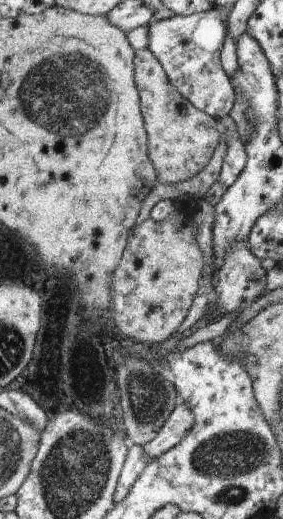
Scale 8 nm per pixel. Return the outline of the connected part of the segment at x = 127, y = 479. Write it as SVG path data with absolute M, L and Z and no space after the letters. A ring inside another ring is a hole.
M133 444L129 448L127 461L121 473L119 487L115 495L115 501L117 503L122 503L128 497L128 494L132 491L132 487L134 487L134 483L144 473L151 461L152 457L146 453L144 446Z

